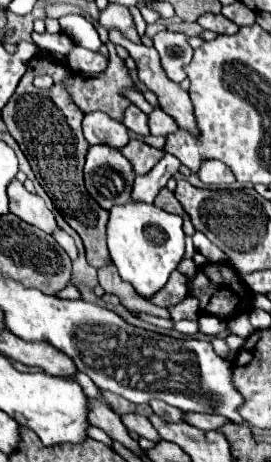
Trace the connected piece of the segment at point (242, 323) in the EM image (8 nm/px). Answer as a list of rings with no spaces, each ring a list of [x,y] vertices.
[[[250,309],[240,311],[240,313],[238,313],[238,317],[234,317],[234,319],[230,319],[230,321],[228,321],[228,329],[230,329],[232,333],[236,333],[236,335],[244,337],[244,339],[246,339],[246,337],[250,337],[250,335],[252,335],[252,331],[254,331],[254,327],[250,325],[248,313],[250,313]]]

